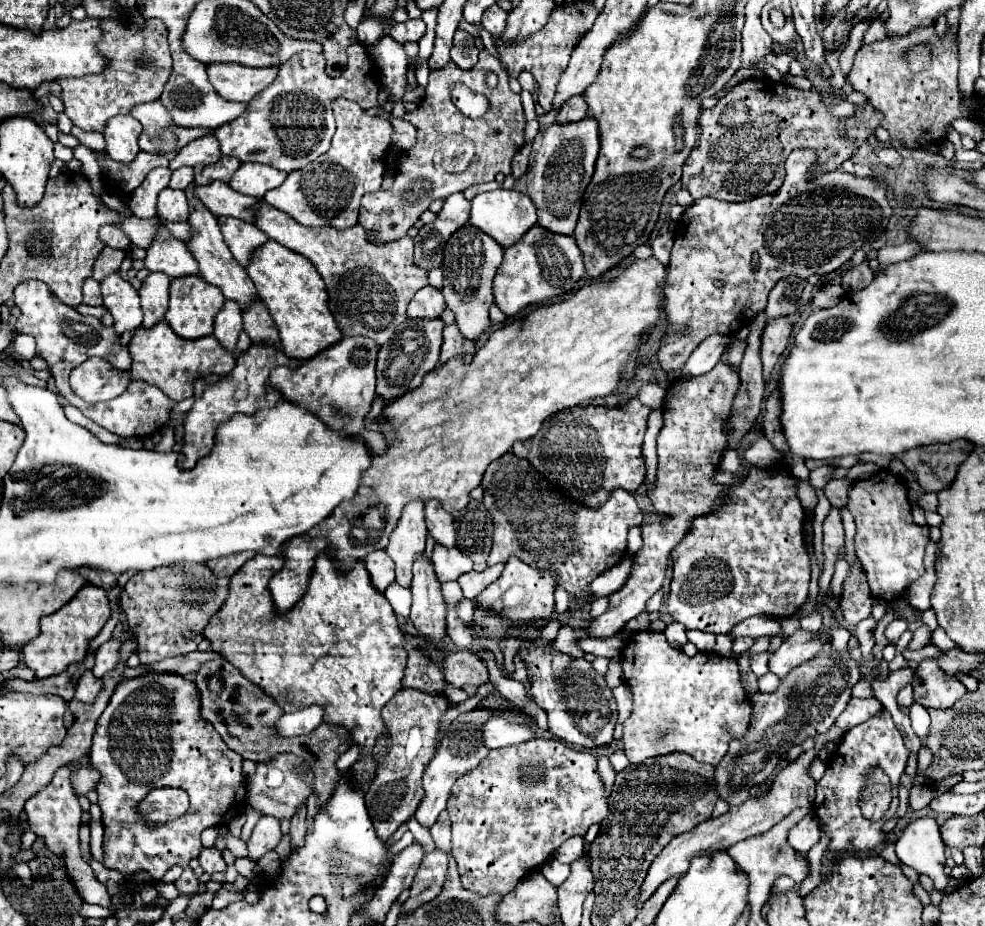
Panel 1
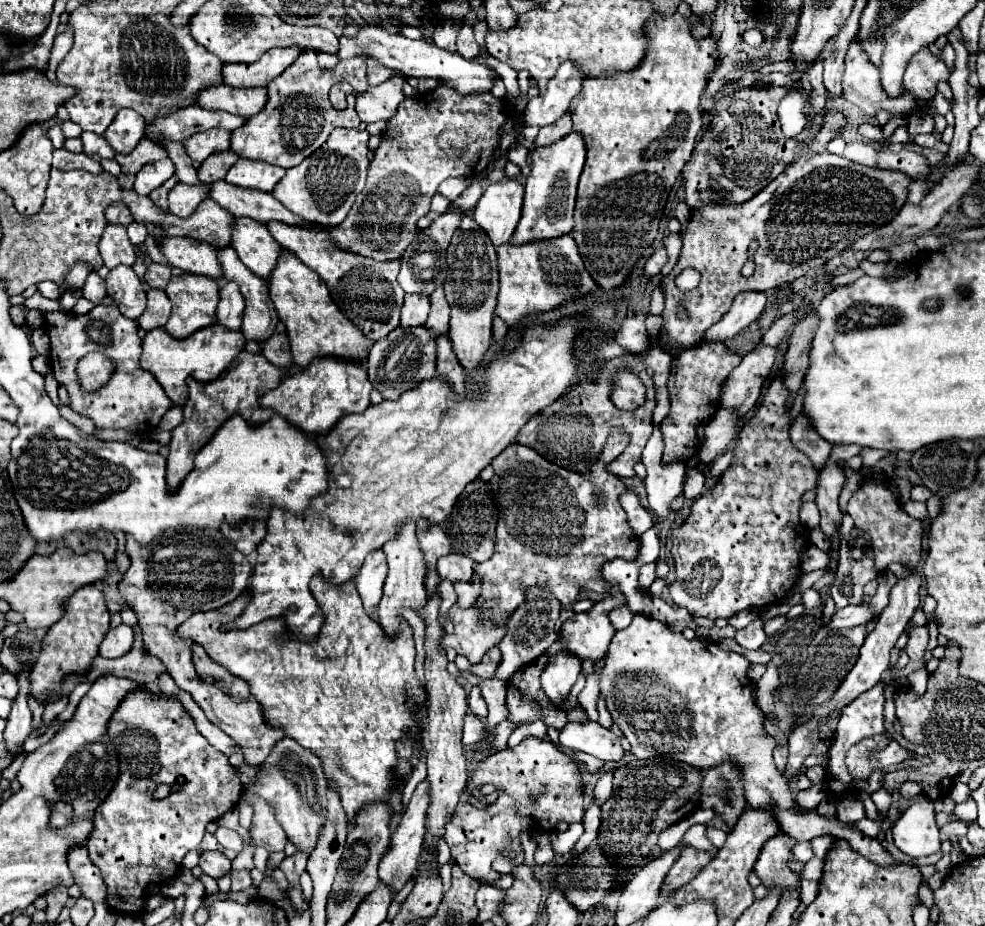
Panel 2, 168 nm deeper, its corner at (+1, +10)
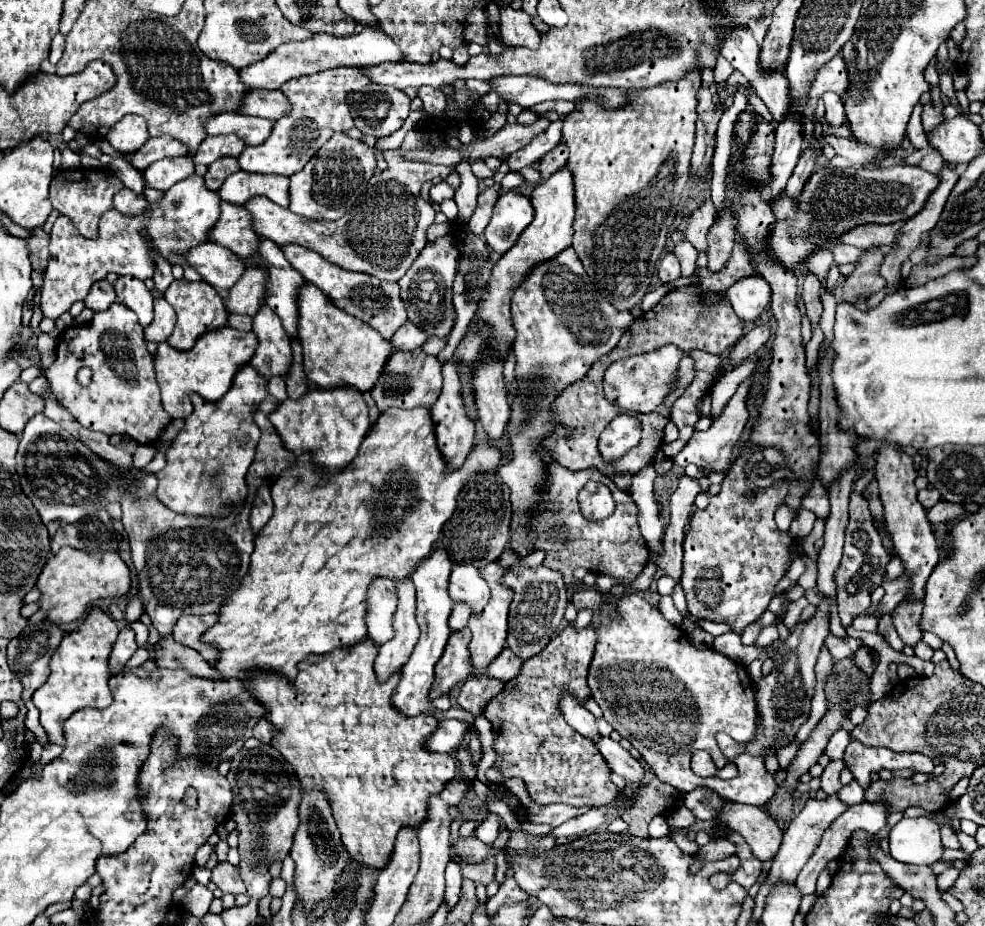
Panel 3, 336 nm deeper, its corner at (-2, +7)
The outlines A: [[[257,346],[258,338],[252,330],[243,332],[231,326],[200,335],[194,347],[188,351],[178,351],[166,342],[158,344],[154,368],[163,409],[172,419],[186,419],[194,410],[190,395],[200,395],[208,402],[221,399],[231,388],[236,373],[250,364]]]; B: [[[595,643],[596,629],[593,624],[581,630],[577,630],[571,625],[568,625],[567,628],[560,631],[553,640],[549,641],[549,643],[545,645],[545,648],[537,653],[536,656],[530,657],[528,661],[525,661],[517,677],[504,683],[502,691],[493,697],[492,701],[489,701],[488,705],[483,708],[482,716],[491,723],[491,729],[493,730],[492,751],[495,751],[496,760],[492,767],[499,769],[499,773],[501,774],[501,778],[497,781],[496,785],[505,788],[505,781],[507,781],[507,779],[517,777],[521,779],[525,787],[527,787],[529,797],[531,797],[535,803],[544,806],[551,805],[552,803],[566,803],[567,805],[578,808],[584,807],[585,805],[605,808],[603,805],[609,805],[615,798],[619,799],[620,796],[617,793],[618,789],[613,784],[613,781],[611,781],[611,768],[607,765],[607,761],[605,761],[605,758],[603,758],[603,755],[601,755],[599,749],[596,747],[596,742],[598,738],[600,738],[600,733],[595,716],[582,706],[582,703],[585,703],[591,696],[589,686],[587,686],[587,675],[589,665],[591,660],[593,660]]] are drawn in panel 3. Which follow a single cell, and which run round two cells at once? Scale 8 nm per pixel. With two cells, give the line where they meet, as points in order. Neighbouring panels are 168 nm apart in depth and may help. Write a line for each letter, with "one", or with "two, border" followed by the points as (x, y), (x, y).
A: one
B: two, border (581, 704), (571, 694), (566, 693), (560, 699), (560, 711), (572, 728), (595, 742)

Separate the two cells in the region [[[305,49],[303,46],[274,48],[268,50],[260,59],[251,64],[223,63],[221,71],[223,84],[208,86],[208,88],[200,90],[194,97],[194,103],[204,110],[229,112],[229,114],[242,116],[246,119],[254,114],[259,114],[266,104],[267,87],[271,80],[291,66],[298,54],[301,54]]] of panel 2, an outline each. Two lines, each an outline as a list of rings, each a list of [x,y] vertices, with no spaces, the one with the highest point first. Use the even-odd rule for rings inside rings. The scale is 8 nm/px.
[[[274,48],[268,50],[256,62],[223,63],[222,82],[234,88],[268,87],[271,80],[282,74],[306,48]]]
[[[223,83],[197,92],[194,103],[204,110],[229,112],[248,119],[264,108],[267,95],[267,87],[234,88]]]

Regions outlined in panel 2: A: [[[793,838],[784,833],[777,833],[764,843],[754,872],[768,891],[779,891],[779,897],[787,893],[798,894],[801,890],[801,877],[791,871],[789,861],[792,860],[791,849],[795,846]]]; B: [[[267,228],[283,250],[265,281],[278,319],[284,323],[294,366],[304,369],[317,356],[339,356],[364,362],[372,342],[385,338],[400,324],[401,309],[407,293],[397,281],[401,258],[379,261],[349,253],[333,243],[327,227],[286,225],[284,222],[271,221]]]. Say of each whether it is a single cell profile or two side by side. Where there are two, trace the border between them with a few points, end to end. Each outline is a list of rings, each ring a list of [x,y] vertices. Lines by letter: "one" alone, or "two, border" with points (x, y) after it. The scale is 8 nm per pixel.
A: one
B: two, border (283, 249), (288, 249), (295, 253), (325, 283), (335, 305), (372, 341)

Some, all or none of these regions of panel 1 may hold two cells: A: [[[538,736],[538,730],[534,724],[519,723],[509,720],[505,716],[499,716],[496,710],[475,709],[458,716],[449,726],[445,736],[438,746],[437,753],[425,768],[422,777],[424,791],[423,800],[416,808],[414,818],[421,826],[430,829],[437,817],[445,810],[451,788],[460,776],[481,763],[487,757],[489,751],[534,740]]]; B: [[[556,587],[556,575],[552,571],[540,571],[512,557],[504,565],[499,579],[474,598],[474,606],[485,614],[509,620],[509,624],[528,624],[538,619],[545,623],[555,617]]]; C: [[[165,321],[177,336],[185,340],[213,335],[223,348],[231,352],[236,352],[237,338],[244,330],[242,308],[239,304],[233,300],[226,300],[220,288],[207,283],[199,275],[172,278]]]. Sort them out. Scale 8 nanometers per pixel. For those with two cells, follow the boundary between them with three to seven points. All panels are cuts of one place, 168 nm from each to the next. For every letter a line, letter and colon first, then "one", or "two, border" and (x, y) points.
A: two, border (498, 714), (486, 719), (478, 726), (479, 742), (488, 751)
B: one
C: two, border (226, 300), (214, 316), (213, 334)

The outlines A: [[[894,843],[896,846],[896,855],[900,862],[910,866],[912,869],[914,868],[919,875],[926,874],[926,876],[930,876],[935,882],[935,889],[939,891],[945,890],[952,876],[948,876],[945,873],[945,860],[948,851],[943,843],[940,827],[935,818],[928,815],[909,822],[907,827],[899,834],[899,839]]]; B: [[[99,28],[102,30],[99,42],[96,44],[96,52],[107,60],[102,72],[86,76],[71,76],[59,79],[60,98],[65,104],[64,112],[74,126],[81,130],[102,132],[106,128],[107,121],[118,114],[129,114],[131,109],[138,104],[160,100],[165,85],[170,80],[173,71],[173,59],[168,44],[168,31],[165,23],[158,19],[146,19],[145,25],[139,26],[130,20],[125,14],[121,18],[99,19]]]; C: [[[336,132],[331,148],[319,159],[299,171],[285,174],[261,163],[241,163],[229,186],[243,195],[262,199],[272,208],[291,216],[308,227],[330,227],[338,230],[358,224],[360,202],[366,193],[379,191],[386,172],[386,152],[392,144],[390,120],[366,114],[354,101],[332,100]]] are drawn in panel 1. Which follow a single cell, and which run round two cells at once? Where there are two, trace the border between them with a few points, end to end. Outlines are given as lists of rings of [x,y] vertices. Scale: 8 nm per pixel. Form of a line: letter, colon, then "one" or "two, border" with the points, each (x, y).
A: one
B: one
C: two, border (288, 174), (279, 185), (270, 189), (263, 196), (263, 199)

